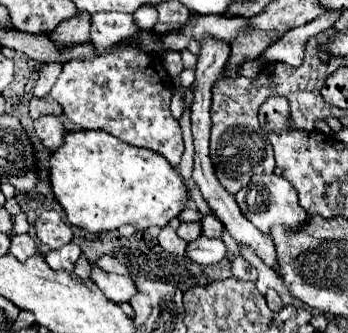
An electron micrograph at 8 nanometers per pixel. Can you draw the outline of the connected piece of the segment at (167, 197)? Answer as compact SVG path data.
M78 130L70 132L64 138L66 142L50 158L50 182L56 200L68 214L70 224L86 232L108 232L124 224L134 226L136 230L146 230L150 226L168 226L170 220L178 218L190 200L186 180L176 172L166 158L154 154L146 148L130 146L108 132L98 130Z

